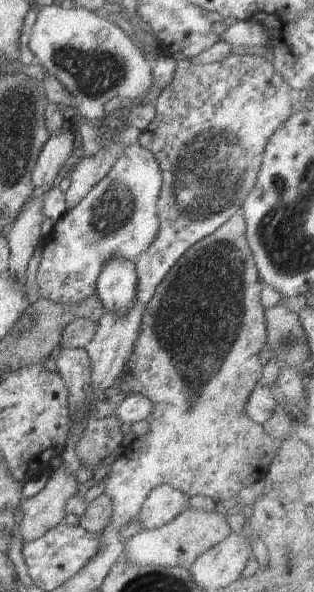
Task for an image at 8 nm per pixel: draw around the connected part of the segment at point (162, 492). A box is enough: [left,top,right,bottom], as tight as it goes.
[134,486,189,529]

